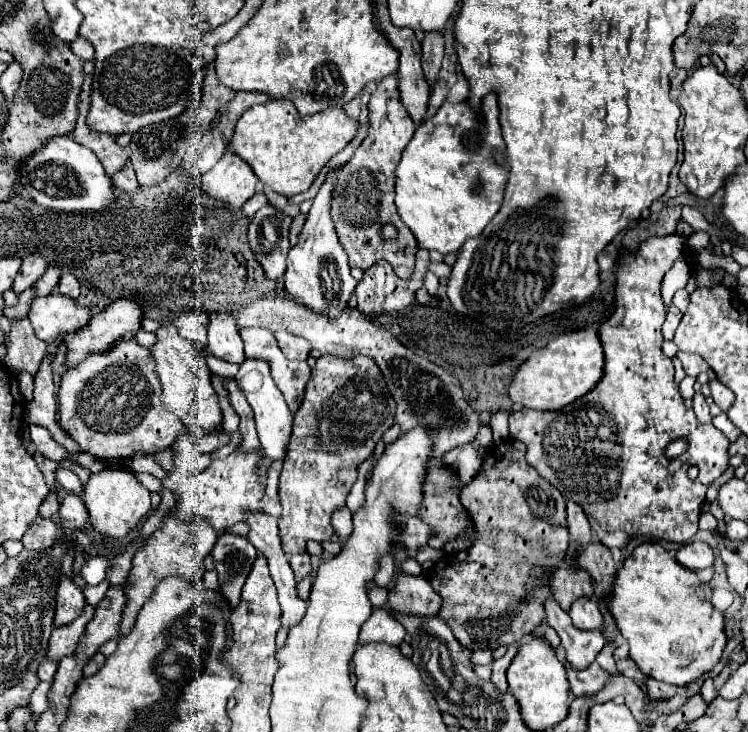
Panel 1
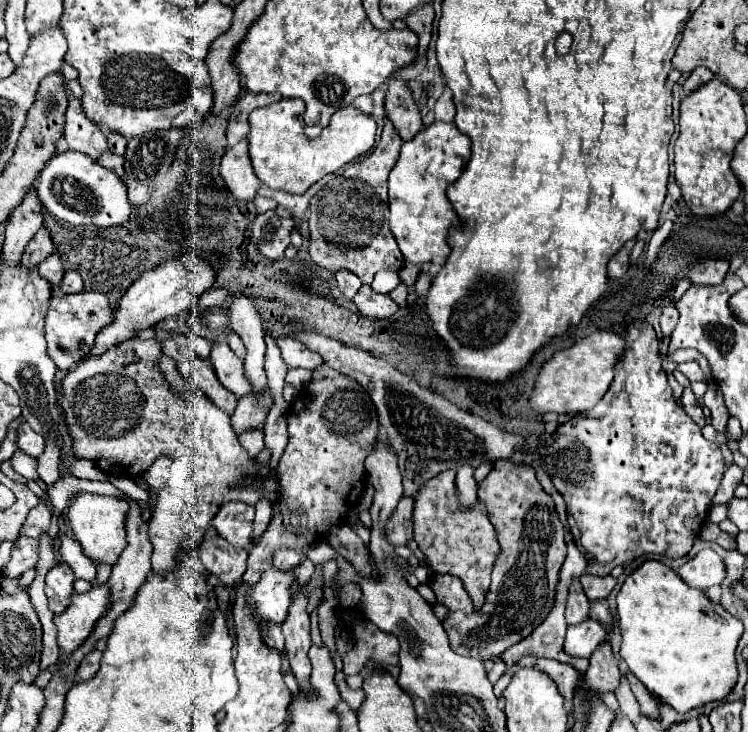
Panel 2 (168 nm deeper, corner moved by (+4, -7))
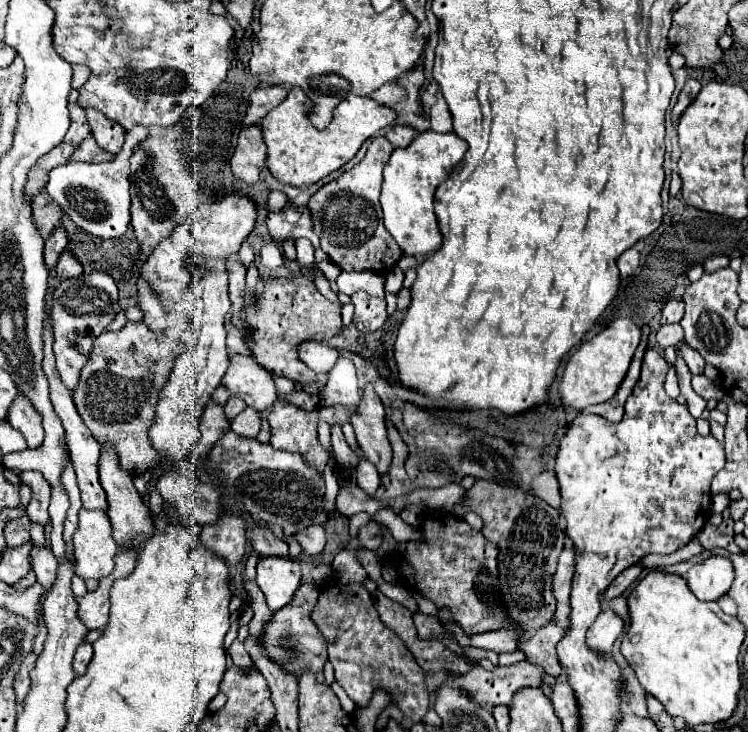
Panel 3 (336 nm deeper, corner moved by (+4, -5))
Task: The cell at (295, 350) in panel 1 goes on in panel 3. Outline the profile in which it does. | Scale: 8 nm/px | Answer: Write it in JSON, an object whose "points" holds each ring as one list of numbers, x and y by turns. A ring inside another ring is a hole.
{"points":[[313,340,301,342,297,346,297,352,299,352,299,360,317,374,331,372,331,368,335,366,335,362,339,358,335,348,321,344,321,342,313,342]]}

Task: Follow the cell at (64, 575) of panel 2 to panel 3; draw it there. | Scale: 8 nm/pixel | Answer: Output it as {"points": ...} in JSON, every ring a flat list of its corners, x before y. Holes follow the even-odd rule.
{"points":[[33,546,31,564,33,564,33,570,37,574,37,582,41,582,41,586,45,590,49,590,57,580,59,560,53,556,53,552,49,548,35,548]]}

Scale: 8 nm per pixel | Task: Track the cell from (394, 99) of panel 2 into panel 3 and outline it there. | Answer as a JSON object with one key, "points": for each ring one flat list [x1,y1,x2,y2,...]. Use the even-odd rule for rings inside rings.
{"points":[[399,124,399,126,393,126,391,128,391,134,385,134,385,138,395,146,395,148,403,148,407,146,413,138,415,138,417,130,409,124]]}

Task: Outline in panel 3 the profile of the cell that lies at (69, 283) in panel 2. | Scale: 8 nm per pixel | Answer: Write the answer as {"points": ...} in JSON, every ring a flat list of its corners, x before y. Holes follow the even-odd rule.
{"points":[[65,250,65,254,61,254,57,266,57,278,59,280,67,280,67,278,79,278,83,274,83,268,81,264,77,262,77,258,71,258,71,254]]}

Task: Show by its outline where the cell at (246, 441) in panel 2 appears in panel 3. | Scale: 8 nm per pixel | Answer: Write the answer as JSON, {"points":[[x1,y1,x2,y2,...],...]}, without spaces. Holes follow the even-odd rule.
{"points":[[245,408,241,414,237,414,231,420,231,430,237,432,239,436,246,438,256,438,261,430,261,416,253,408]]}

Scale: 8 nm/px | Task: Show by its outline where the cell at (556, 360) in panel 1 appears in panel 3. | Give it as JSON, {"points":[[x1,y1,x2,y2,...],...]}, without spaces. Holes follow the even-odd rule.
{"points":[[629,318,613,320,607,328,603,328,597,336,583,342,575,354,571,354,561,384,559,384,559,398,563,406,571,406,583,410,589,404,599,404,615,396,619,384,623,382,635,348,641,340,641,328,635,326]]}

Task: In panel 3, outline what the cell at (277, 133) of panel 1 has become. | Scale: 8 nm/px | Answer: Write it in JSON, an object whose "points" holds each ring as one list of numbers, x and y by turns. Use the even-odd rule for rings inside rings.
{"points":[[289,90,287,98,275,106,263,120,263,140,267,144,267,168,283,184,307,188,313,182,325,178,327,174,345,166,361,148,365,140,375,136,381,128,395,120,395,112,387,106,379,106,375,100,365,96,349,96,335,108,333,120,325,130,315,130,307,120,307,110,311,108,309,98,299,90]]}

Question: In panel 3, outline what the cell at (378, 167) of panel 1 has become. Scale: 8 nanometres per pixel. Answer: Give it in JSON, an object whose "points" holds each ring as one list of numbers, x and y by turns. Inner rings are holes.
{"points":[[373,138,365,158,357,166,345,170,337,180,331,180,321,186,309,200,313,230,321,238,321,250,341,270,363,272,365,266,365,270,385,272,393,268,403,256,401,248,397,246,397,242,393,242,393,238,389,238,389,232,381,222,379,206,383,168,391,152,393,144,387,142,387,138]]}

